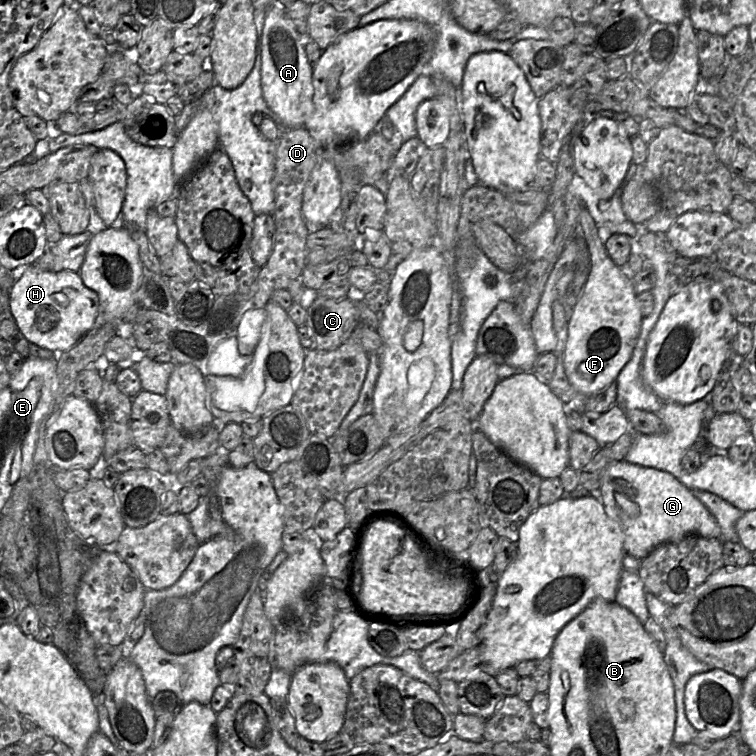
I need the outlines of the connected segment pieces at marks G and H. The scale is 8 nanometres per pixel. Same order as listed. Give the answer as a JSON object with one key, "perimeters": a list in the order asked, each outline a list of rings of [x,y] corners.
{"perimeters":[[[[625,460],[614,462],[605,471],[599,491],[591,493],[603,503],[606,514],[621,526],[626,555],[639,560],[645,558],[657,546],[678,542],[686,536],[721,539],[721,529],[714,516],[684,484],[667,471],[632,464]]],[[[29,265],[20,271],[10,290],[14,320],[29,343],[61,353],[76,345],[93,327],[99,313],[96,292],[86,287],[79,272],[41,270]]]]}

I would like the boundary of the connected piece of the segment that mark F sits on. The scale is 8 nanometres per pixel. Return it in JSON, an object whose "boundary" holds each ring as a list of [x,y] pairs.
{"boundary":[[[586,206],[578,217],[576,236],[585,239],[590,255],[590,271],[582,293],[570,313],[568,337],[564,348],[564,368],[576,391],[583,396],[599,393],[617,380],[632,356],[637,343],[642,314],[632,279],[626,277],[608,256],[598,236],[597,224]]]}

